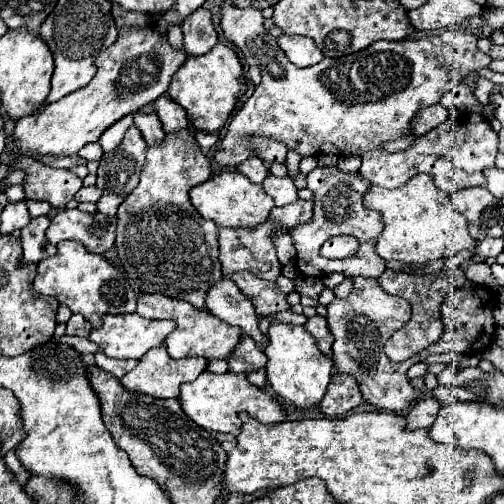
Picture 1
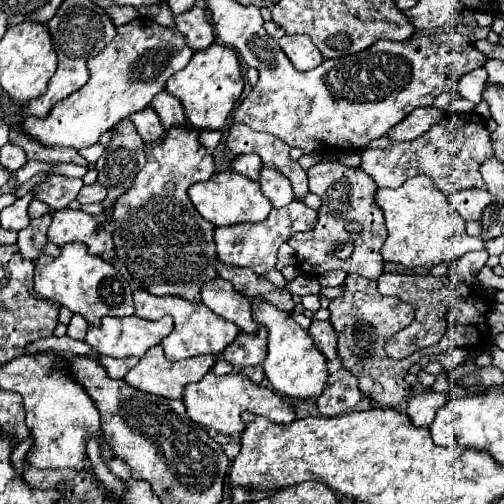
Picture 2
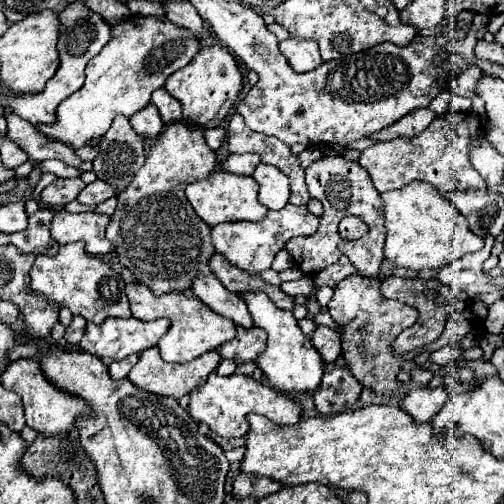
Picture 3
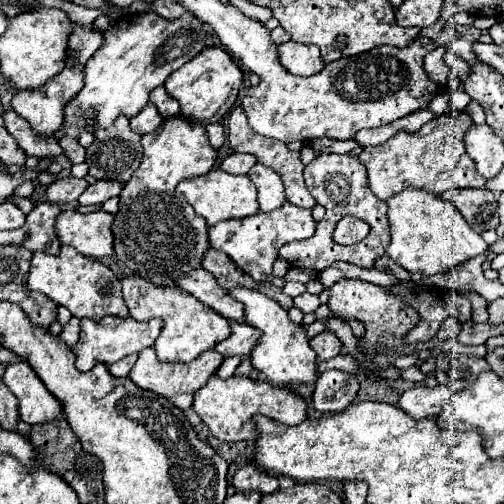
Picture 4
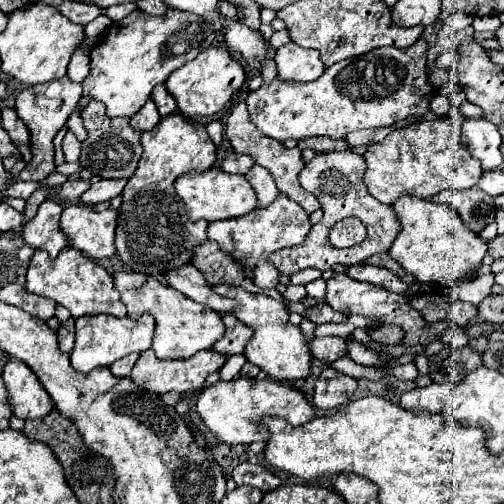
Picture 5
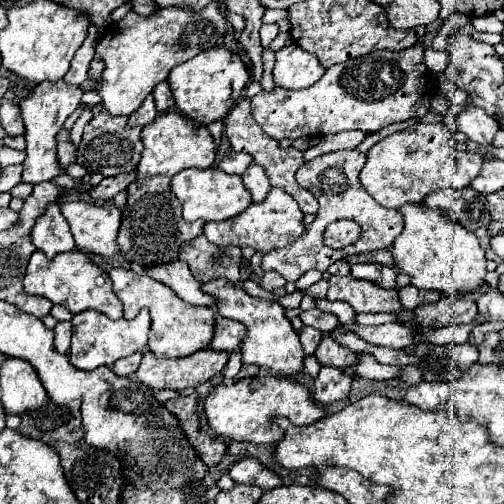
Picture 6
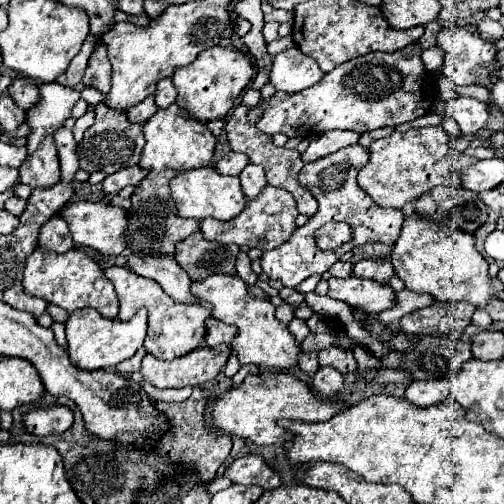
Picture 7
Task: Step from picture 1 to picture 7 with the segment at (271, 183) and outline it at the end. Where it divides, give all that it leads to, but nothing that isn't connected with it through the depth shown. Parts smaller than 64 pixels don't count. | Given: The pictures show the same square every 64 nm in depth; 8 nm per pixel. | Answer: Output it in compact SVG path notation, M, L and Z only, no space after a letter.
M248 164L242 172L240 172L240 182L242 182L242 192L248 200L256 198L262 188L266 186L266 178L264 178L264 168L260 166L254 166L254 164Z

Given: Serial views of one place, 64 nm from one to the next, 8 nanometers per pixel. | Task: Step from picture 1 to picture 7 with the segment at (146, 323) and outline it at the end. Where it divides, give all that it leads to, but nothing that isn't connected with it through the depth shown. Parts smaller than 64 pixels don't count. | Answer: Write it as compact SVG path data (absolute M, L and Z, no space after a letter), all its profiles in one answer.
M82 308L82 310L70 312L68 320L66 320L70 362L82 370L112 368L112 366L120 364L122 360L128 360L134 356L134 352L144 344L146 328L148 328L148 320L146 320L144 308L140 308L128 322L120 322L116 318L114 320L104 318L92 308Z

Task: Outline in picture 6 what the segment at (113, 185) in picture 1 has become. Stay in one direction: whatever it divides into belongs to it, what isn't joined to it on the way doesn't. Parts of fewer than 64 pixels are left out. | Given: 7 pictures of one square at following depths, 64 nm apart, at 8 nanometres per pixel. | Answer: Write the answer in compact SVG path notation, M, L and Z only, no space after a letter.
M102 104L92 106L94 118L84 128L82 142L76 152L76 162L84 166L90 174L100 172L102 176L118 176L122 172L136 170L142 154L142 140L140 140L140 126L128 126L126 116L112 116Z

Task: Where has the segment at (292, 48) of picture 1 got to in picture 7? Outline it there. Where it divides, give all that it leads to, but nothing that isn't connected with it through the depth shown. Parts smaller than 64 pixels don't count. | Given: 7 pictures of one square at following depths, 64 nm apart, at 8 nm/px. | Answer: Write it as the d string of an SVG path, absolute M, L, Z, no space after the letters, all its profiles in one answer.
M290 48L274 56L270 82L276 90L294 94L314 86L322 76L324 72L316 64L316 60L308 58L298 48Z

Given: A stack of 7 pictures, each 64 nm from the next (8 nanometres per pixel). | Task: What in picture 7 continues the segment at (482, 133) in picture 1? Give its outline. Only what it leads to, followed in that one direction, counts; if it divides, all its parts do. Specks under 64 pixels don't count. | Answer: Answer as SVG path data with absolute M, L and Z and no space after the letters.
M426 126L412 130L396 130L394 134L372 142L370 160L358 174L360 188L372 196L378 206L402 208L412 204L434 186L460 186L460 170L476 164L476 158L458 154L448 144L444 126Z

